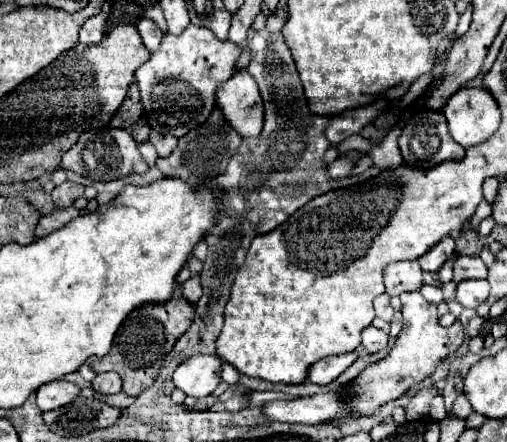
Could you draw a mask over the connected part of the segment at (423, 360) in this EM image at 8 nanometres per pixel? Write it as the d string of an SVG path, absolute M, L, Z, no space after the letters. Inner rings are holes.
M418 291L416 293L404 293L400 297L402 301L402 315L404 315L404 327L402 333L396 337L394 347L386 355L386 359L380 359L366 367L356 379L340 387L342 393L342 407L340 407L340 417L334 417L328 423L340 425L340 421L350 421L356 419L358 415L370 417L374 415L382 405L400 399L406 395L408 389L416 387L424 379L428 379L440 363L444 363L448 357L452 357L458 347L464 343L464 329L456 321L450 329L444 329L438 323L438 313L436 305L428 303Z

